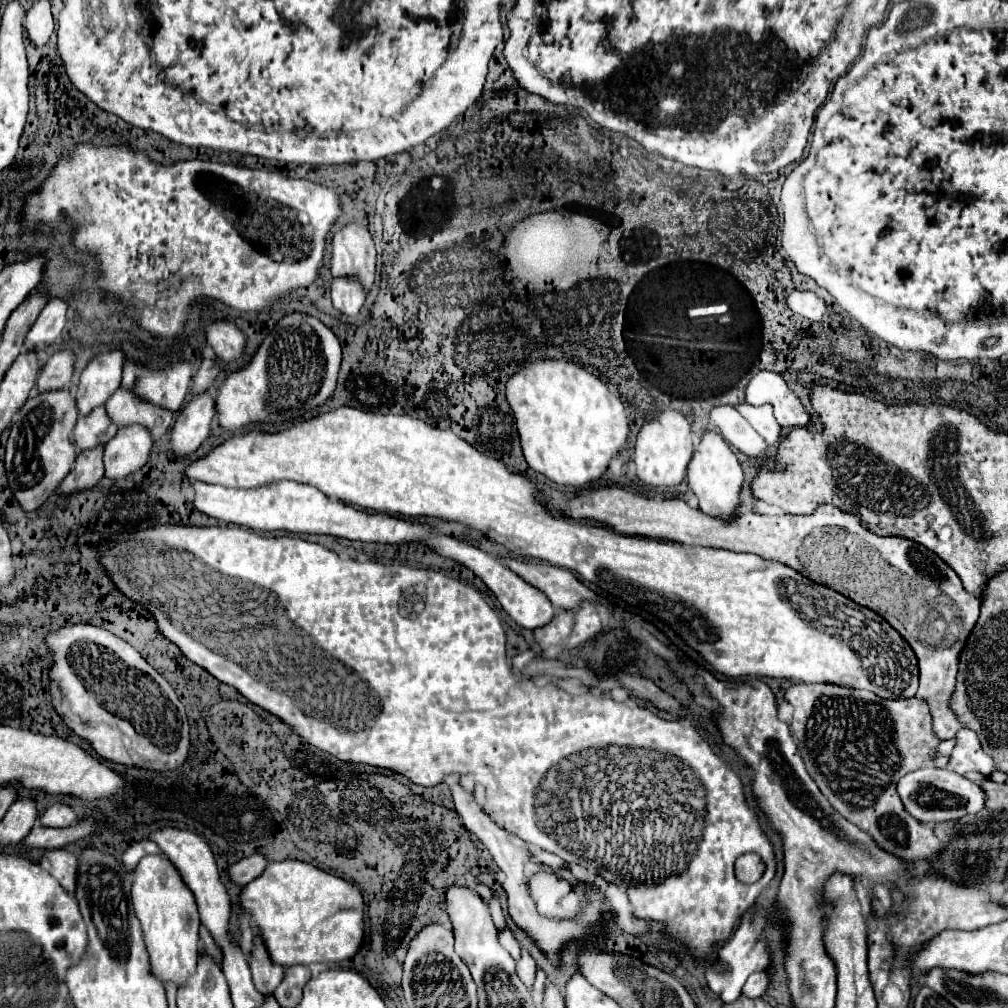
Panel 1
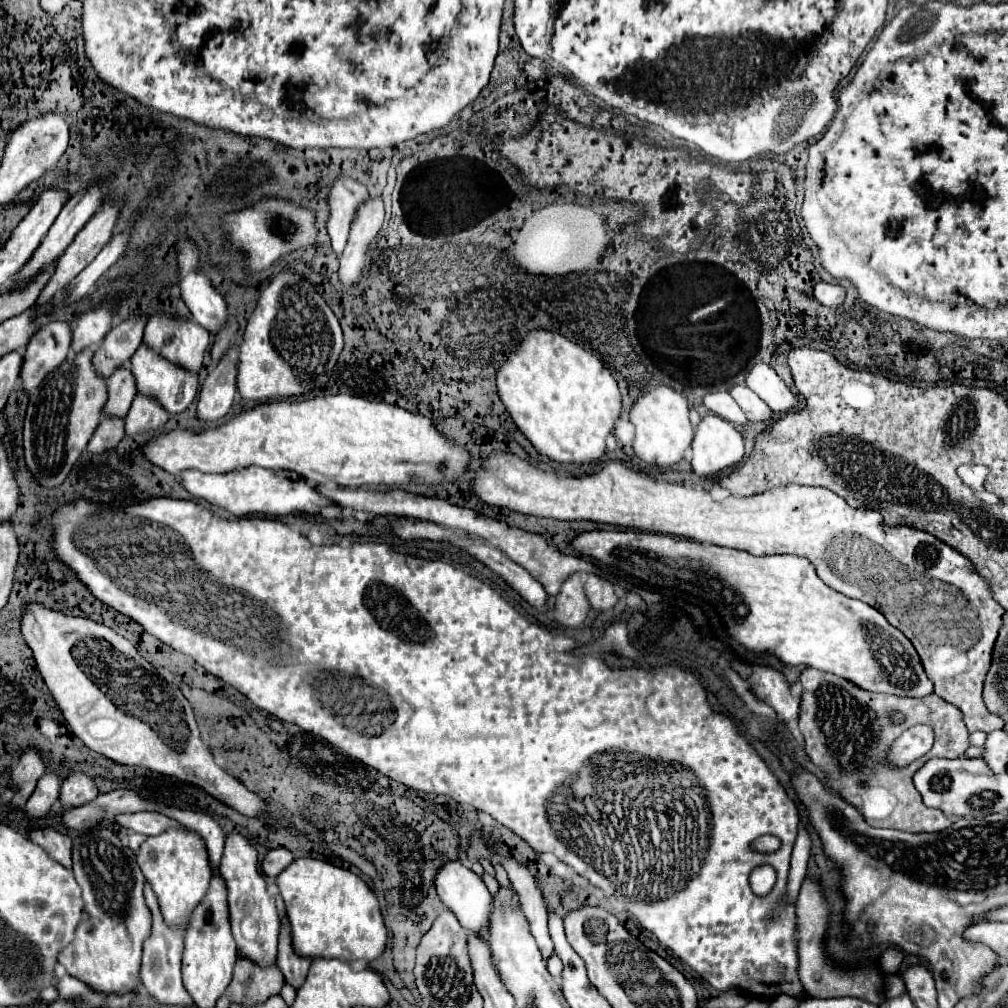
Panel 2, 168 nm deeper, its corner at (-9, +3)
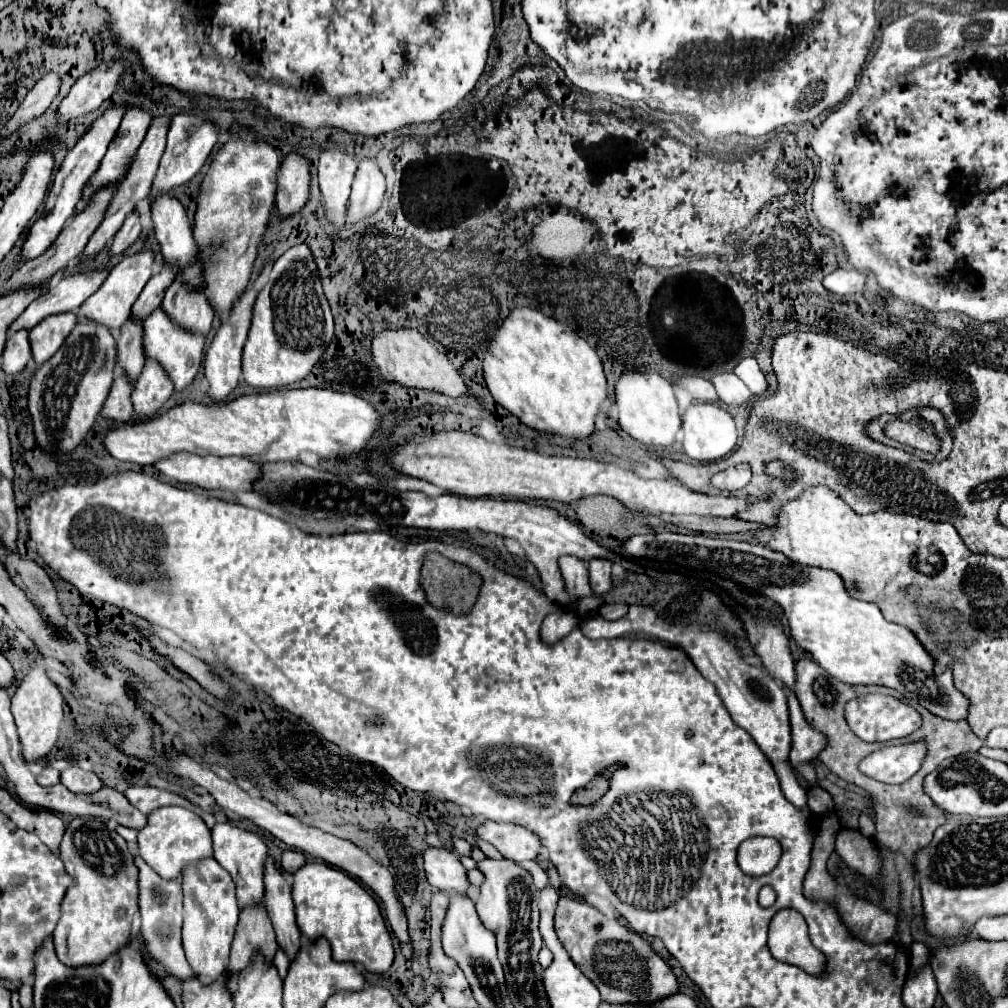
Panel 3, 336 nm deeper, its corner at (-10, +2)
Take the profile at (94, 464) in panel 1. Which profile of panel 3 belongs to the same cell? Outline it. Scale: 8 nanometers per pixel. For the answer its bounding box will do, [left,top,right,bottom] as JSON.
[101,376,133,422]

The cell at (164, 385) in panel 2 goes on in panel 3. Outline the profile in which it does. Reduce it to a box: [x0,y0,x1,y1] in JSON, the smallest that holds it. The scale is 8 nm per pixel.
[143,308,203,392]

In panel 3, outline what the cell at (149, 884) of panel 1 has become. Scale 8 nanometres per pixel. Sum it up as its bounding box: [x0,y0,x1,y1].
[139,806,213,880]

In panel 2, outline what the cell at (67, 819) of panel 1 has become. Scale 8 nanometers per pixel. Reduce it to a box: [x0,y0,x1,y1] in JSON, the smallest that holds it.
[60,771,98,809]

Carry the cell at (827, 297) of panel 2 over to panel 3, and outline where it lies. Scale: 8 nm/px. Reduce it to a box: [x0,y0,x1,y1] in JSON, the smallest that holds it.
[823,270,867,296]

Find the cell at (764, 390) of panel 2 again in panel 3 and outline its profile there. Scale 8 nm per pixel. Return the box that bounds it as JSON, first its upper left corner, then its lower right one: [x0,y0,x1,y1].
[735,358,767,396]

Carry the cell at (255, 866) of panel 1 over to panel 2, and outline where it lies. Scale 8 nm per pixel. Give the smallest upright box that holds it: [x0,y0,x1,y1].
[262,849,294,877]

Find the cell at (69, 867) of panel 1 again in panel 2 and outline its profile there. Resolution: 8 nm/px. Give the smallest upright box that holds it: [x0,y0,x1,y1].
[28,827,72,869]

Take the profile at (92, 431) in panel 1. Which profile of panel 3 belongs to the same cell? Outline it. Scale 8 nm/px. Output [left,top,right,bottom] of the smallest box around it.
[117,318,145,382]

